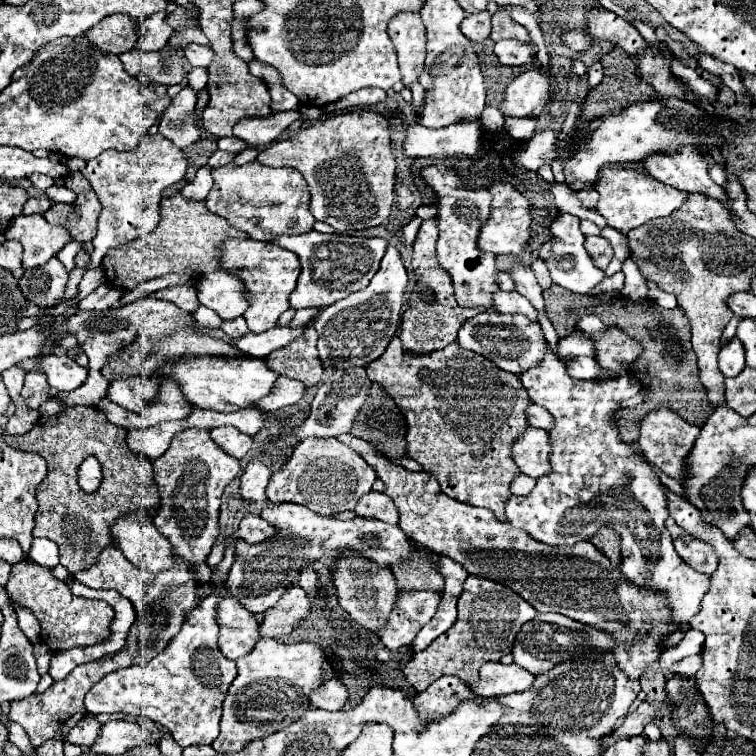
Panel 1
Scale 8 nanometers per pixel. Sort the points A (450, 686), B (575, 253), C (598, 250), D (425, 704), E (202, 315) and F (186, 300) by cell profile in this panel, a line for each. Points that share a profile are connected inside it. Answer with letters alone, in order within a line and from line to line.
A D
B
C
E
F

